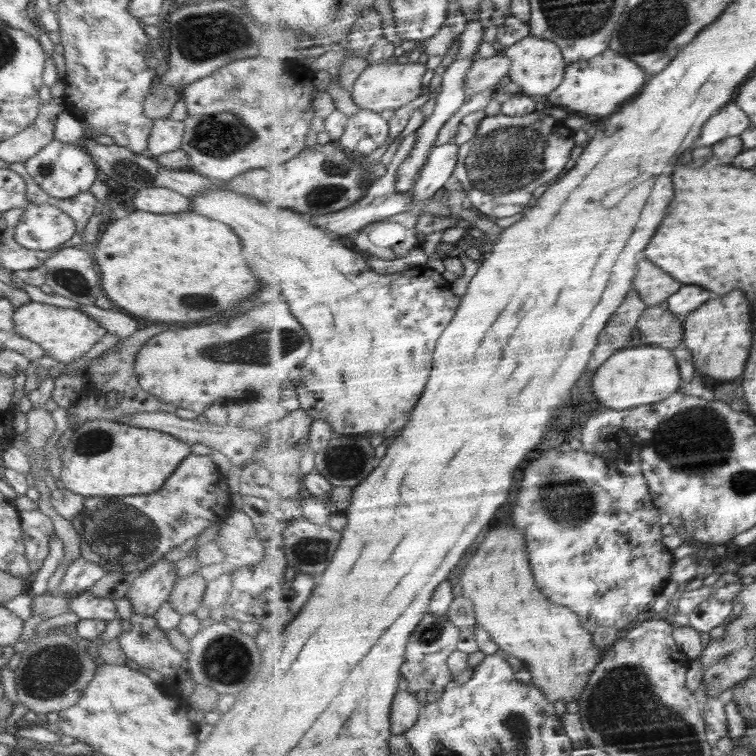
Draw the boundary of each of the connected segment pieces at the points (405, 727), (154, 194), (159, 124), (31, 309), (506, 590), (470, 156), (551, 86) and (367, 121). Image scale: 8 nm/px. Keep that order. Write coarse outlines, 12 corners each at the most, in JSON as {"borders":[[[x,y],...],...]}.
{"borders":[[[400,692],[392,707],[392,732],[404,736],[420,721],[416,693]],[[144,186],[134,208],[152,214],[188,212],[190,199],[162,186]],[[153,119],[147,153],[153,158],[181,148],[184,123]],[[30,301],[14,331],[61,367],[107,333],[78,309]],[[498,526],[460,579],[477,624],[552,703],[605,652],[544,596],[526,534]],[[540,110],[488,115],[454,176],[498,219],[535,204],[576,132]],[[532,35],[504,49],[526,95],[551,95],[569,64],[556,41]],[[361,108],[337,142],[346,151],[370,156],[386,144],[390,122]]]}

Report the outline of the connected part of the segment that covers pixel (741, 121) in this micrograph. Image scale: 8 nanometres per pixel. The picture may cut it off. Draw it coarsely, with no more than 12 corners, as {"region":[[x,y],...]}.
{"region":[[732,102],[703,128],[696,148],[743,135],[752,124],[738,102]]}

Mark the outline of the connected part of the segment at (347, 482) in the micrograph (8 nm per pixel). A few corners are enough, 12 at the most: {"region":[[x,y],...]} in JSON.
{"region":[[334,433],[310,462],[355,489],[381,460],[370,438]]}

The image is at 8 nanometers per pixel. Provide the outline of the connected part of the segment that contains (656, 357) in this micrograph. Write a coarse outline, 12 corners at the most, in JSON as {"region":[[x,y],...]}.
{"region":[[623,348],[598,370],[604,407],[626,410],[680,391],[673,350]]}

